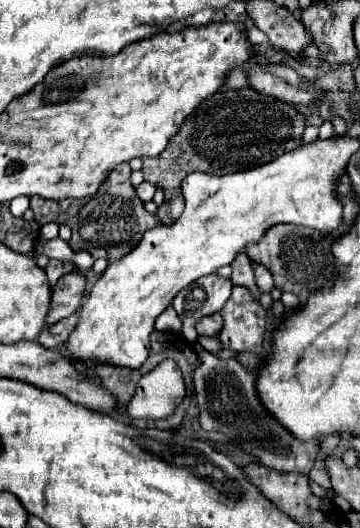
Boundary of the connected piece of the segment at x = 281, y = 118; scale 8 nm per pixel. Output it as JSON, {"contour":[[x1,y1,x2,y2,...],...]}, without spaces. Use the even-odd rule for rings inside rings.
{"contour":[[250,87,222,89,210,95,170,139,166,153,144,157,144,181,164,191,164,203,158,207,158,219,172,225,182,215,180,183,192,171,210,171,216,175,260,167,302,145,304,117,274,97,264,97]]}

